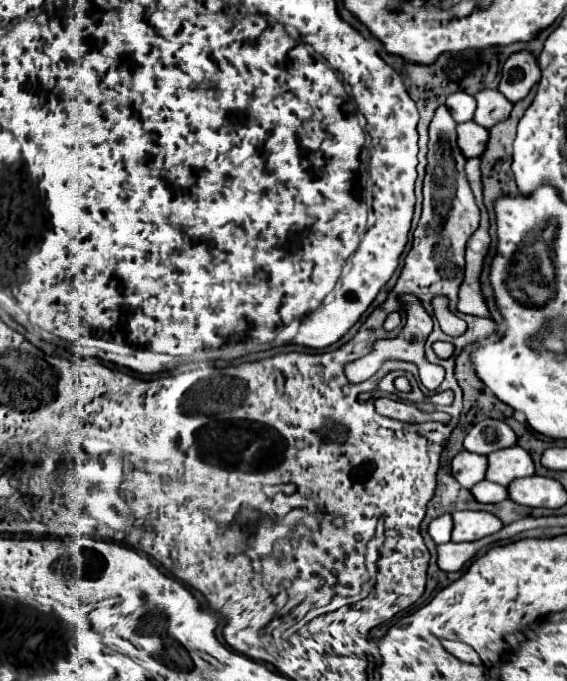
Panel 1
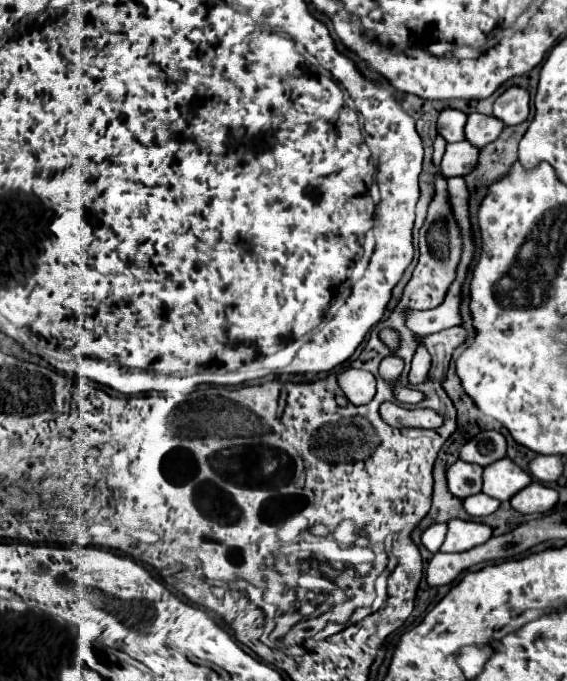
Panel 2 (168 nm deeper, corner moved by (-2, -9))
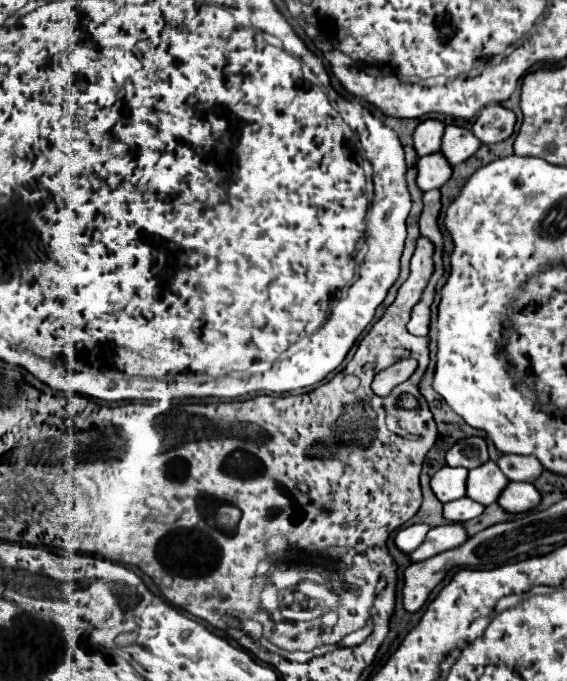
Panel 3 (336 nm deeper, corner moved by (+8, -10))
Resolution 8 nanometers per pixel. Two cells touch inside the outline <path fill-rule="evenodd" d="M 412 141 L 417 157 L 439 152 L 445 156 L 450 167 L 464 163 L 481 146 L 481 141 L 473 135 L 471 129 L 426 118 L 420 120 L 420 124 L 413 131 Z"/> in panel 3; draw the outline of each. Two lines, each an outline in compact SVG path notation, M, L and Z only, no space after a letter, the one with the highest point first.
M436 119L420 120L412 135L413 149L417 157L425 157L428 154L439 152L442 133L446 128L445 122Z
M447 123L442 133L439 153L445 156L450 167L456 167L477 153L480 146L481 141L473 135L471 129Z

